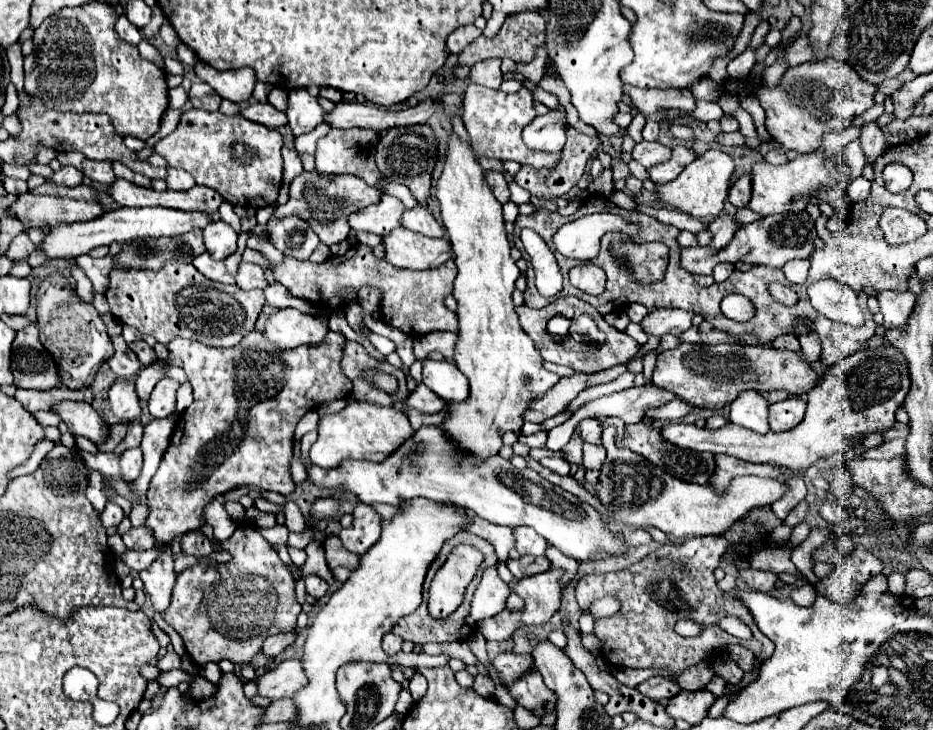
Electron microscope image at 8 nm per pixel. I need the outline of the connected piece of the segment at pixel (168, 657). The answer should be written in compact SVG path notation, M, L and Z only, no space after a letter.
M168 651L162 659L158 659L158 667L160 667L160 671L176 669L176 667L180 667L180 657L174 651Z

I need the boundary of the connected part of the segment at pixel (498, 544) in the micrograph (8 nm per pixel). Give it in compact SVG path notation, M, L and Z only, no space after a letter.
M474 513L470 517L470 525L468 525L468 531L474 533L474 535L480 535L482 539L490 541L496 549L496 555L498 555L498 563L500 561L506 561L508 559L508 551L514 547L514 535L512 535L512 529L508 527L500 527L500 525L494 525L494 523L486 523L484 519L478 519Z

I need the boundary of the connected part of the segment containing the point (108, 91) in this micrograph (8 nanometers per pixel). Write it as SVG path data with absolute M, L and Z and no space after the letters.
M86 3L74 9L62 9L54 17L44 19L44 23L34 31L34 51L24 57L26 85L24 89L40 97L48 107L58 111L74 111L74 113L106 113L110 115L116 131L126 137L134 135L138 139L152 137L158 127L164 111L168 109L168 85L166 75L160 67L150 61L144 61L136 47L118 39L114 31L114 17L118 13L108 3Z

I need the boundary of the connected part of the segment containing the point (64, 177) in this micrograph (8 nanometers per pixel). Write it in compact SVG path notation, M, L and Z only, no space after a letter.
M62 167L60 171L54 173L54 177L52 177L50 181L54 181L54 183L64 183L64 185L68 185L68 187L76 187L76 185L82 183L82 179L84 179L84 175L82 175L78 169L74 169L74 167Z

